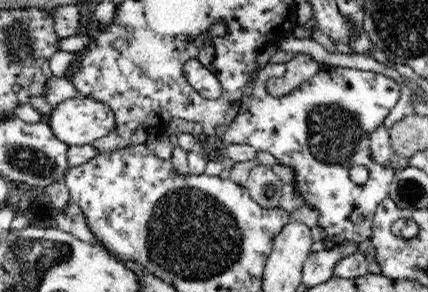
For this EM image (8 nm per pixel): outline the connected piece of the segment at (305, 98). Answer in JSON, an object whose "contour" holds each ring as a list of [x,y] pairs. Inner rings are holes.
{"contour":[[[268,63],[263,70],[259,70],[256,79],[256,84],[252,94],[234,119],[233,123],[226,127],[226,132],[222,132],[222,144],[224,144],[224,149],[228,144],[246,144],[252,146],[256,151],[269,152],[277,160],[277,164],[282,164],[282,166],[290,166],[294,169],[294,184],[296,185],[298,192],[306,202],[306,205],[318,210],[319,214],[319,226],[327,232],[326,238],[333,241],[336,245],[340,245],[344,240],[352,240],[357,245],[364,240],[371,238],[371,232],[373,231],[373,219],[376,210],[379,208],[380,202],[389,196],[389,186],[392,182],[395,171],[388,166],[378,164],[374,162],[371,156],[370,149],[370,136],[377,130],[377,128],[384,123],[385,118],[388,116],[390,110],[398,103],[401,95],[401,88],[398,82],[394,81],[388,76],[383,76],[378,72],[368,72],[368,70],[356,70],[352,68],[336,68],[336,67],[322,67],[320,68],[318,74],[310,80],[309,83],[304,84],[299,90],[290,91],[290,94],[284,94],[284,96],[270,96],[266,90],[266,82],[270,78],[283,78],[285,76],[286,66],[285,63]],[[354,166],[365,166],[369,170],[369,178],[365,184],[355,184],[350,180],[348,172],[354,168]]]}

